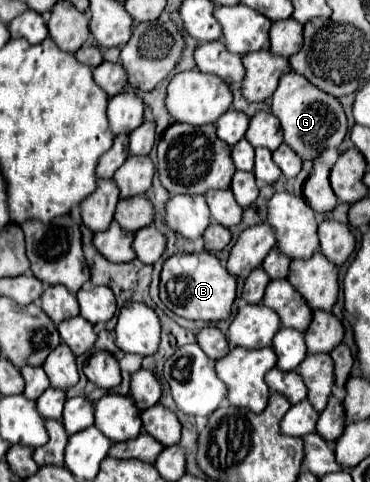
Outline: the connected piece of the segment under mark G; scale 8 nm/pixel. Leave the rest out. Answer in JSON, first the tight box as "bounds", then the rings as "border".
{"bounds":[271,72,347,160],"border":[[[287,72],[279,78],[279,86],[271,98],[271,112],[281,122],[285,144],[301,158],[315,160],[325,148],[337,148],[347,134],[347,118],[339,100],[323,90],[317,90],[297,72]]]}

